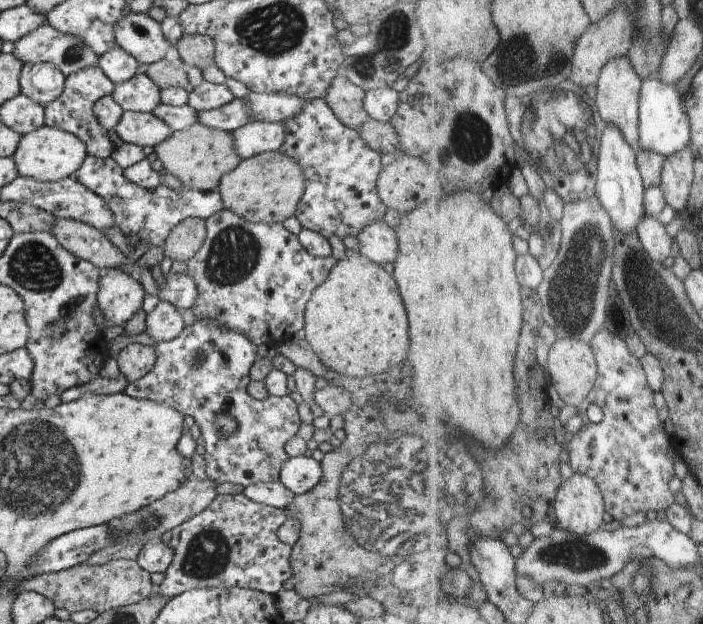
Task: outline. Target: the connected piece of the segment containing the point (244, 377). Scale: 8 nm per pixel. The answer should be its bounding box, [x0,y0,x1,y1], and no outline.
[126,319,301,487]

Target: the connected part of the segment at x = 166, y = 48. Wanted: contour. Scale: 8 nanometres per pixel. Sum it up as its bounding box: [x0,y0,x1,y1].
[113,10,176,64]

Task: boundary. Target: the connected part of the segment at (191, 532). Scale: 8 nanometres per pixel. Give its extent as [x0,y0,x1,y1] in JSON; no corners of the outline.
[154,493,293,600]

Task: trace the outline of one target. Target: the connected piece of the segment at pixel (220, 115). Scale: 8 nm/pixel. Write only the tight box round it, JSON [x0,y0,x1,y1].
[197,98,250,133]

